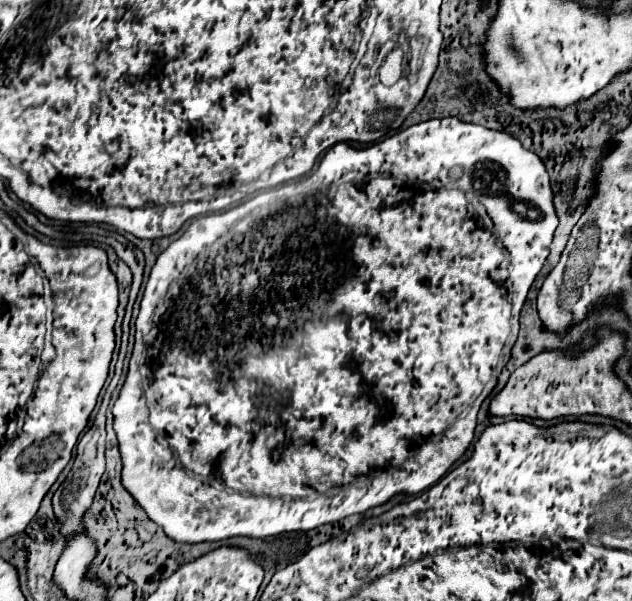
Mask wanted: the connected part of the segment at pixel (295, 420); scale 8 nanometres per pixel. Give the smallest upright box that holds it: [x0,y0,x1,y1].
[113,118,557,542]

